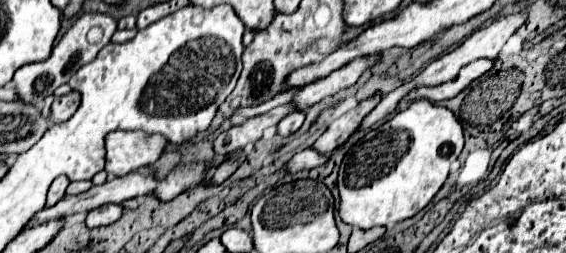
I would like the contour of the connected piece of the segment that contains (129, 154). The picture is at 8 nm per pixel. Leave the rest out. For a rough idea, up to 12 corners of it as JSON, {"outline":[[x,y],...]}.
{"outline":[[106,135],[106,171],[118,177],[158,161],[164,137]]}

